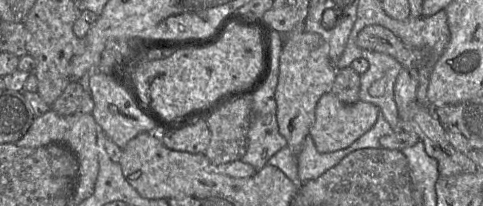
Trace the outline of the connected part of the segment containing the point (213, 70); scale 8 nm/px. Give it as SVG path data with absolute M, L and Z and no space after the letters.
M231 23L223 38L205 48L173 51L165 58L146 60L133 72L142 98L166 121L184 119L192 110L206 107L236 89L254 85L264 72L264 57L259 31Z

